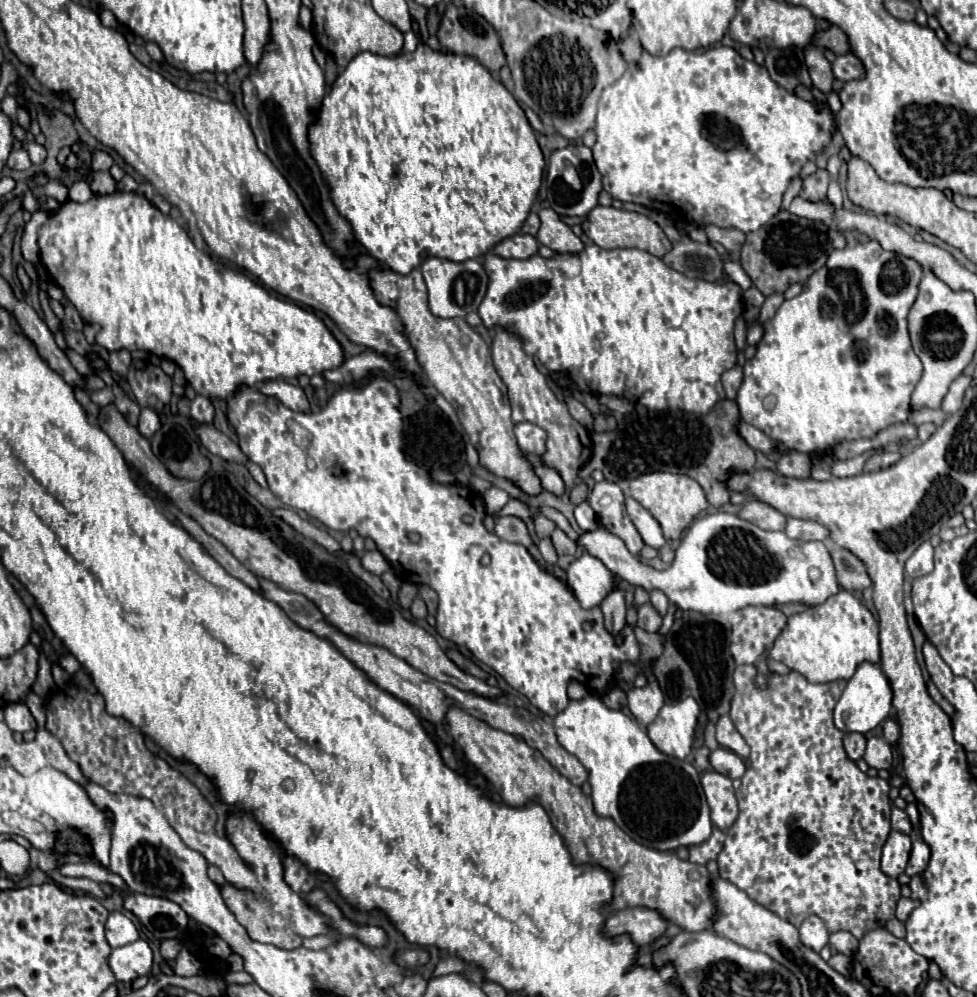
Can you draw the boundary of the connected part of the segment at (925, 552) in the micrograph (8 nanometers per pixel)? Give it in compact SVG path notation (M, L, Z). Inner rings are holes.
M922 542L916 552L908 558L906 562L906 576L910 576L912 580L914 578L920 578L920 576L926 576L932 572L934 568L934 550L932 550L932 544L930 542Z

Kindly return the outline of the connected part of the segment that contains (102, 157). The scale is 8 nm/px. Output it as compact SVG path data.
M96 150L94 152L94 156L92 156L92 168L94 170L108 172L112 164L114 164L114 160L112 160L112 156L108 152L104 152L104 150Z

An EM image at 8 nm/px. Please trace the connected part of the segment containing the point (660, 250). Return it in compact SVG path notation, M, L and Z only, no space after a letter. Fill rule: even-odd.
M596 206L588 214L586 220L582 224L586 236L592 238L594 244L598 244L604 250L614 250L614 248L640 248L640 250L650 252L652 256L658 256L658 258L662 258L666 252L672 250L672 242L666 238L666 234L662 232L662 228L654 220L650 220L648 216L644 216L644 214L628 212L628 210L616 210L612 206L608 206L608 208Z

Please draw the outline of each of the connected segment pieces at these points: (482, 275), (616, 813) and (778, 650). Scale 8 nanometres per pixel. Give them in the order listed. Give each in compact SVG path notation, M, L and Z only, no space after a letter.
M428 258L420 266L424 282L428 286L428 304L434 316L438 318L456 318L466 316L478 310L480 300L484 300L484 292L488 288L488 274L478 260L452 262L444 258Z
M586 696L582 700L572 700L566 710L554 716L554 730L558 742L590 772L588 782L592 786L596 812L600 816L612 818L632 840L656 850L676 850L678 846L700 844L710 836L712 820L704 790L700 786L700 774L692 764L662 754L636 720L622 714L620 710L608 708L596 696Z
M840 590L824 604L788 618L786 628L776 638L770 656L784 662L790 670L800 672L808 682L840 682L850 680L862 662L880 662L878 620L850 592Z

